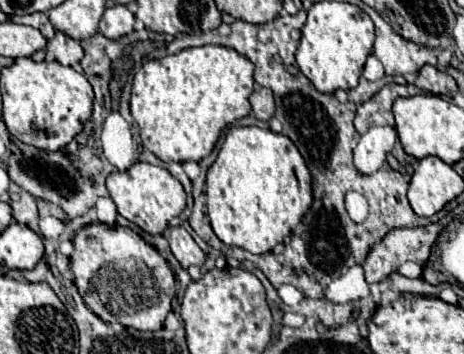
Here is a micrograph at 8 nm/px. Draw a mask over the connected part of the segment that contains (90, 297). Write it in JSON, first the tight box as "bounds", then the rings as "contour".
{"bounds":[70,222,176,330],"contour":[[[102,222],[90,224],[72,238],[74,252],[70,266],[76,276],[76,286],[86,306],[104,322],[118,320],[136,330],[160,330],[172,308],[176,292],[176,276],[158,254],[158,250],[142,240],[130,228],[110,228]]]}

